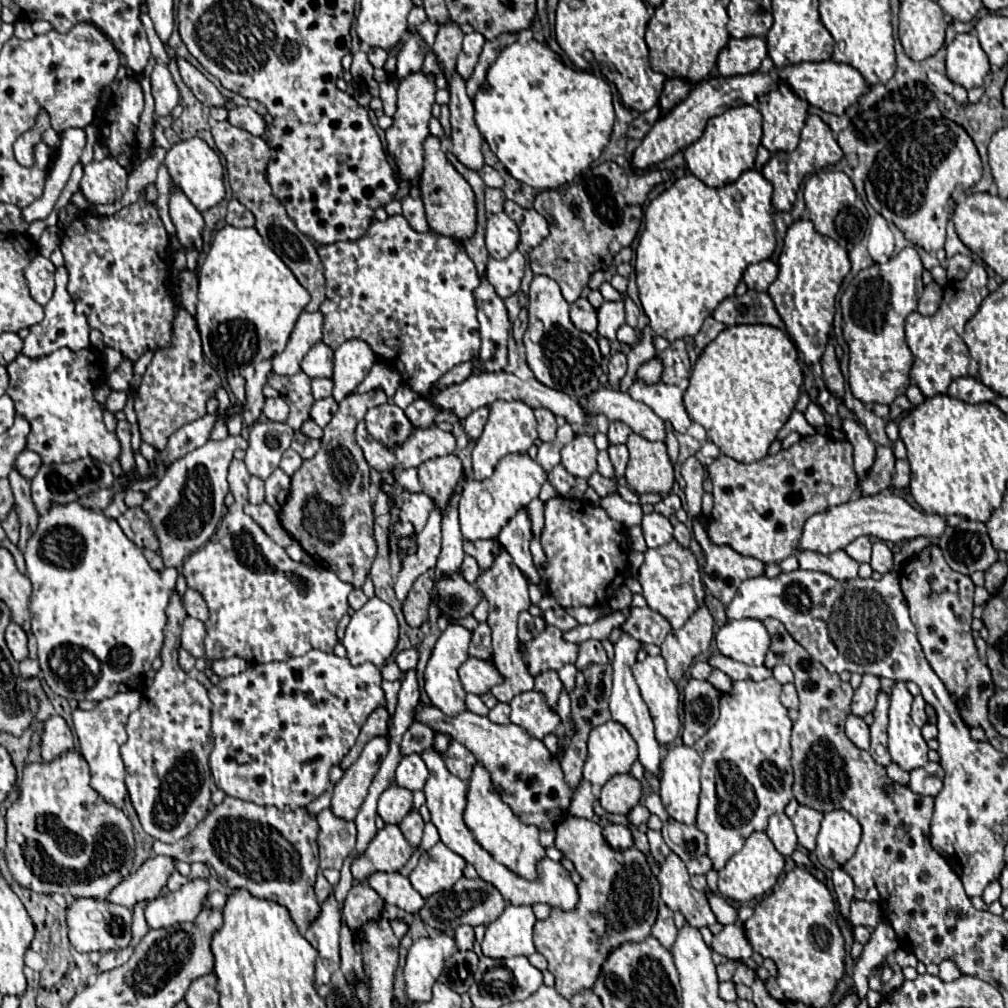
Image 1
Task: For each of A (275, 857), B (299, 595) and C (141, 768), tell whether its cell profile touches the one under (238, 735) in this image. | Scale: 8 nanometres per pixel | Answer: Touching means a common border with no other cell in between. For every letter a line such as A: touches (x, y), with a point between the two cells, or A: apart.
A: touches (264, 805)
B: touches (292, 657)
C: touches (212, 736)

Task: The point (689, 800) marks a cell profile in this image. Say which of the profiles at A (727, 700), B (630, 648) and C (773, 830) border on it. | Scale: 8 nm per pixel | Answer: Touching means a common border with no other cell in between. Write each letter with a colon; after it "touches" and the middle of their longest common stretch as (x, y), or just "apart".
A: touches (699, 782)
B: touches (660, 764)
C: apart

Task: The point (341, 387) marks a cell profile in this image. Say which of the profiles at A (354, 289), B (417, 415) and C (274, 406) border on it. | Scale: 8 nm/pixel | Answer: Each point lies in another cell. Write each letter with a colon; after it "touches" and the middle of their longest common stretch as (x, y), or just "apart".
A: touches (361, 339)
B: apart
C: apart

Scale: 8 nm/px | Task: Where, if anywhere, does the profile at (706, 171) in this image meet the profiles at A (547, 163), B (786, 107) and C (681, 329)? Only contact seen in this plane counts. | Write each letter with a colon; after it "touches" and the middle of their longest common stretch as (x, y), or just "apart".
A: apart
B: touches (762, 123)
C: touches (717, 187)

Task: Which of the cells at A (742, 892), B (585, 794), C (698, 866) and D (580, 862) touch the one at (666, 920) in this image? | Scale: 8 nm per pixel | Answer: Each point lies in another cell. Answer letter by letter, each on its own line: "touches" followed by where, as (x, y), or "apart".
A: apart
B: apart
C: apart
D: touches (656, 917)

